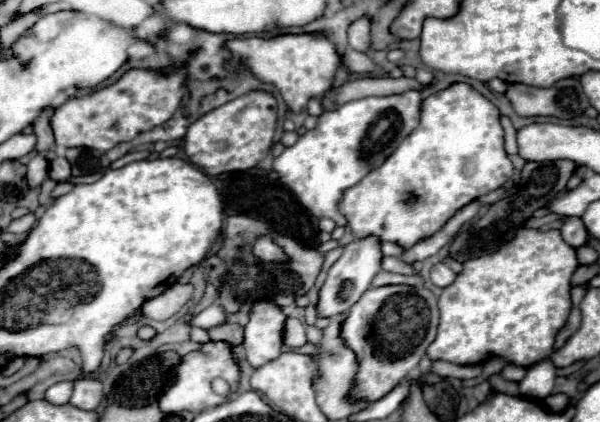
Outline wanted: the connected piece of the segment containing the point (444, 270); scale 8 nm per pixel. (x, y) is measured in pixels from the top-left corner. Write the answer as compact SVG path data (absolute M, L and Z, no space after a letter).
M437 263L431 269L431 281L437 287L447 287L447 285L451 285L455 281L455 273L445 263Z

